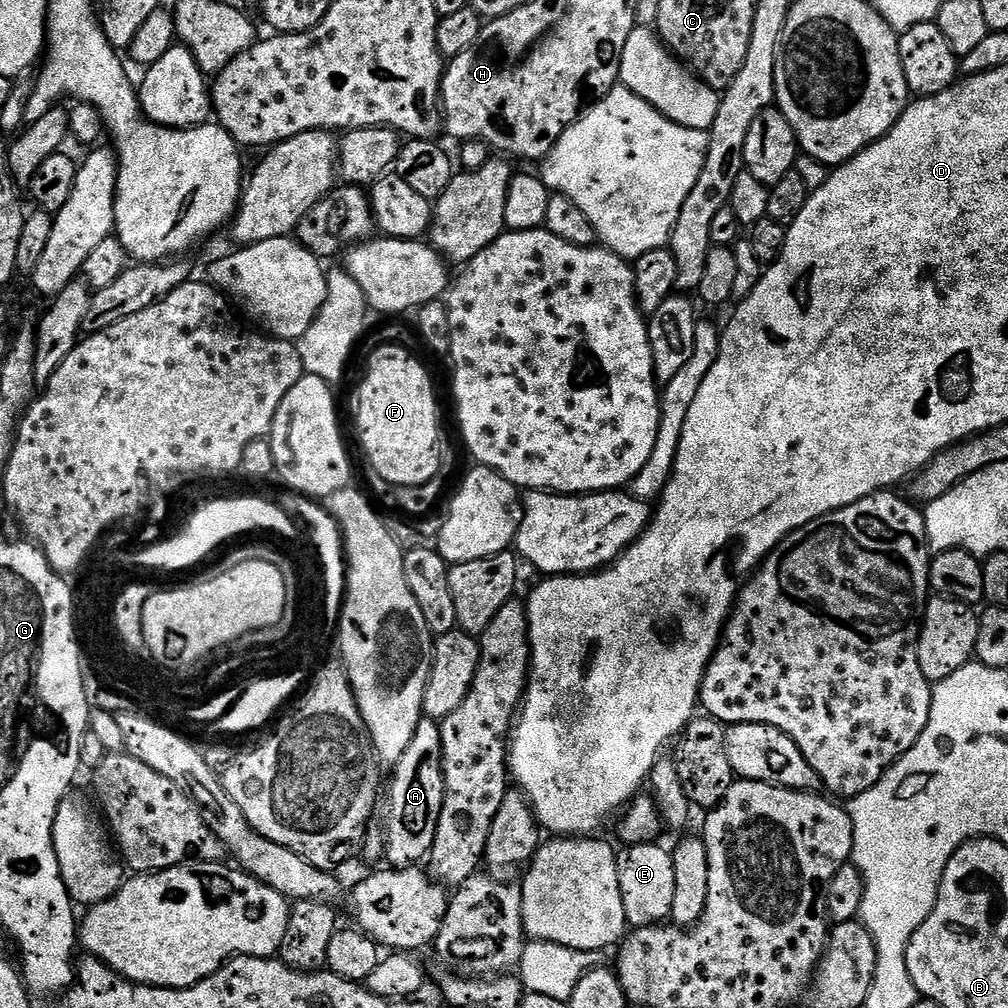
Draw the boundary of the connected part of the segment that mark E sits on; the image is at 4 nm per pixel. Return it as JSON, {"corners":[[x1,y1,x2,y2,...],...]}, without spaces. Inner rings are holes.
{"corners":[[653,842,650,844,629,844,621,847,616,854,616,861,618,862,618,890,622,890,622,910,626,910,626,918,628,919,627,927,634,928,649,928,655,924,665,923,672,915,672,907,674,906,674,858,671,851,666,847,663,848,663,843]]}

